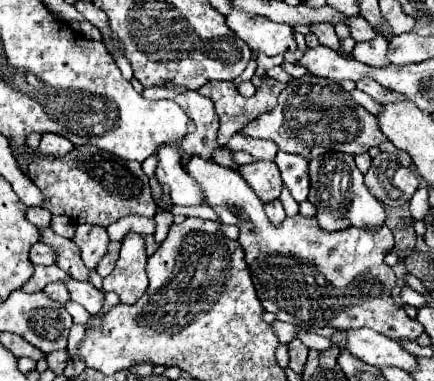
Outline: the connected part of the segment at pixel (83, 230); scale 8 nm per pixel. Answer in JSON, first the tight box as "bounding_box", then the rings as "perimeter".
{"bounding_box":[74,225,108,269],"perimeter":[[[78,225],[74,243],[82,251],[82,261],[86,263],[88,269],[94,269],[98,261],[104,257],[106,247],[108,247],[108,233],[106,227],[96,227],[96,225]]]}

